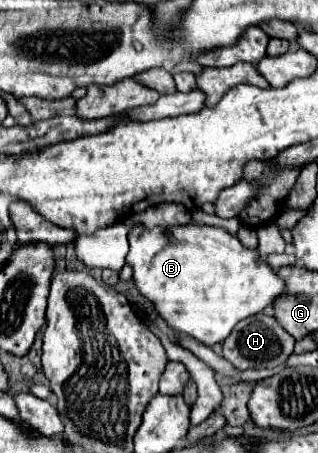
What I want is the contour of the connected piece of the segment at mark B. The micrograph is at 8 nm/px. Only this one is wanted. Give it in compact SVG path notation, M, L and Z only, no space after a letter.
M141 224L129 232L129 254L127 264L133 268L133 280L139 292L151 300L155 312L173 328L195 340L213 346L221 344L237 322L263 312L267 306L285 294L285 282L273 272L273 268L259 256L257 250L245 248L237 236L231 236L223 228L185 224L171 230L153 228L149 232Z

